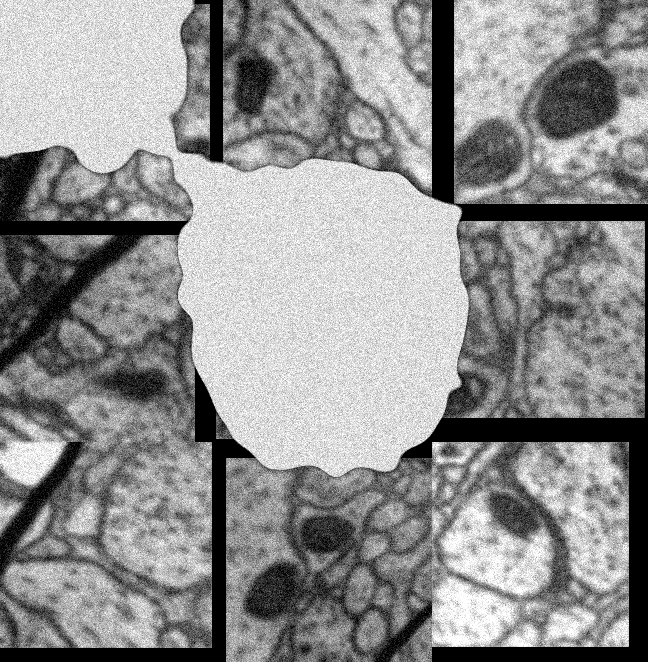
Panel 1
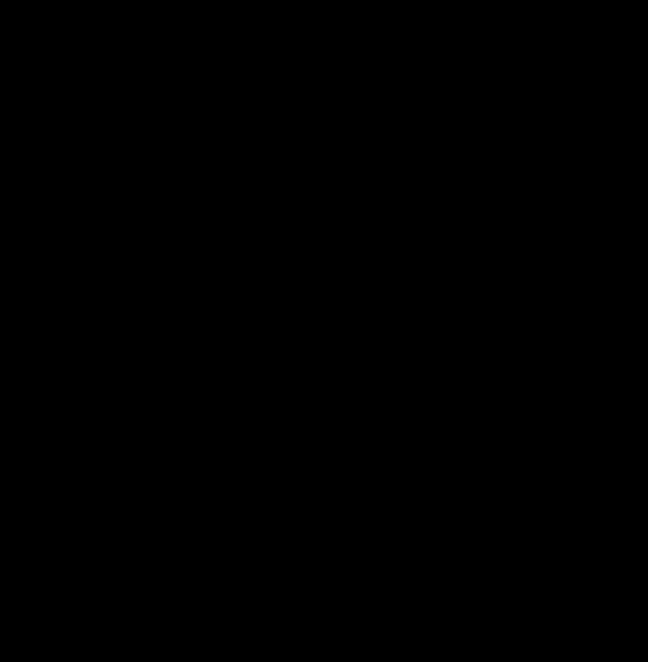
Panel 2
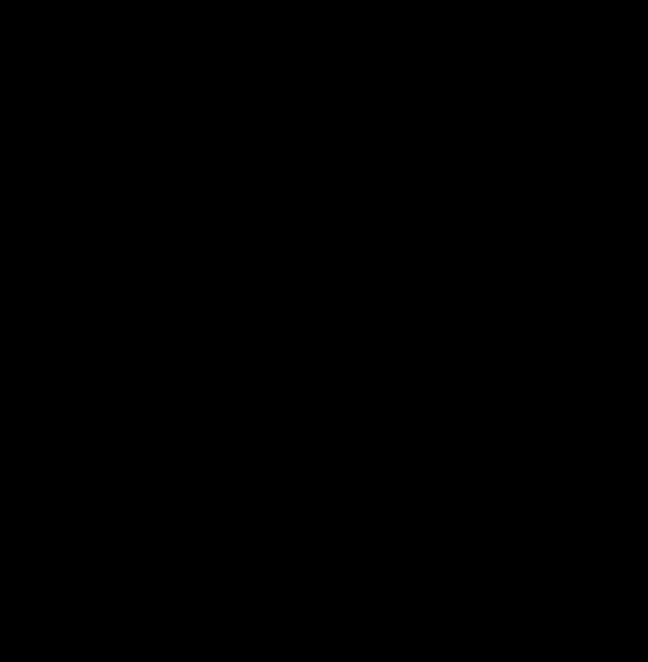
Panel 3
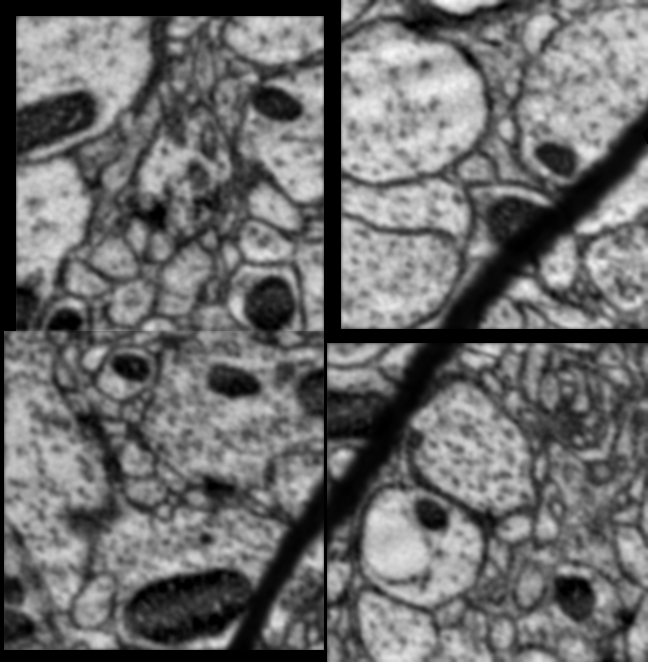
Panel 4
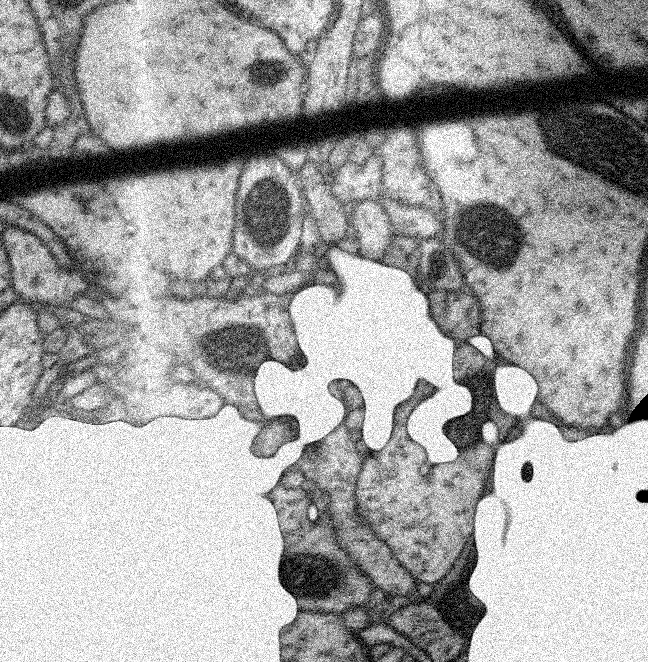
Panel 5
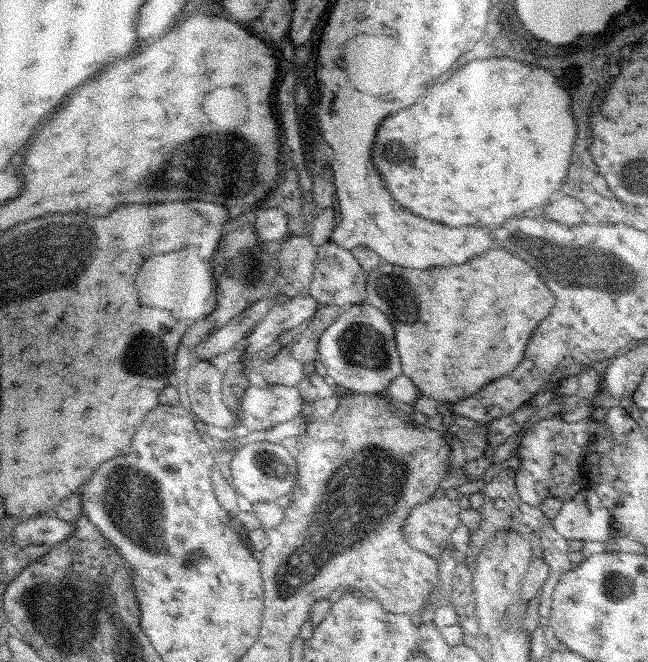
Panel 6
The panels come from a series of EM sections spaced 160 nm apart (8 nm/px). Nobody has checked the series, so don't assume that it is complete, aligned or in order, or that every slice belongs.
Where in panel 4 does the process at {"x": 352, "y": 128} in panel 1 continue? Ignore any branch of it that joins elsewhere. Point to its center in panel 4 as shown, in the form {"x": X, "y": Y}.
{"x": 500, "y": 319}

